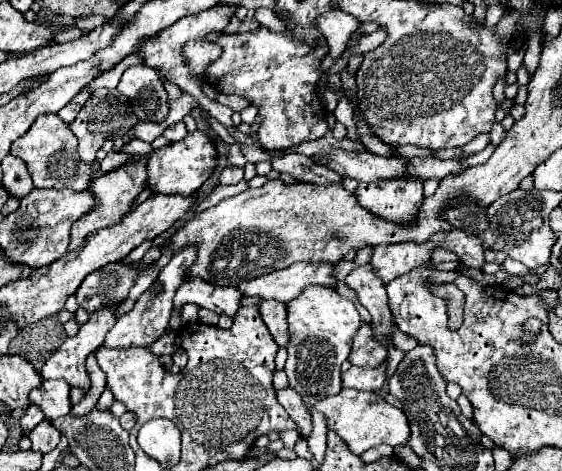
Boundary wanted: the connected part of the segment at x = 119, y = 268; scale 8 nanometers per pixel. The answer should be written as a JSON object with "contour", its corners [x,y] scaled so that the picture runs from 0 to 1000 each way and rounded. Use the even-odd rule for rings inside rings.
{"contour":[[[217,554],[196,558],[167,580],[160,580],[135,618],[139,648],[157,665],[185,652],[189,639],[214,643],[228,631],[228,618],[242,592],[246,575],[235,563],[221,563]]]}

